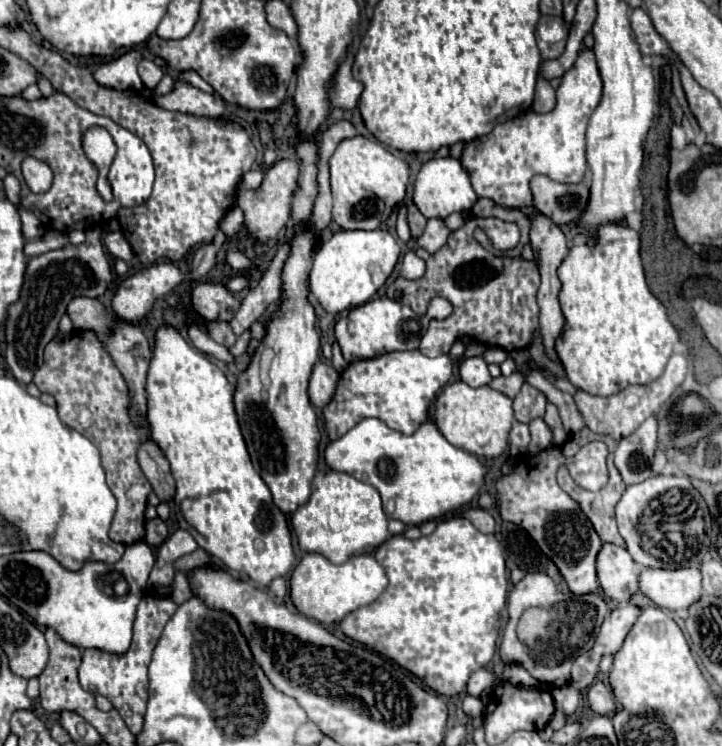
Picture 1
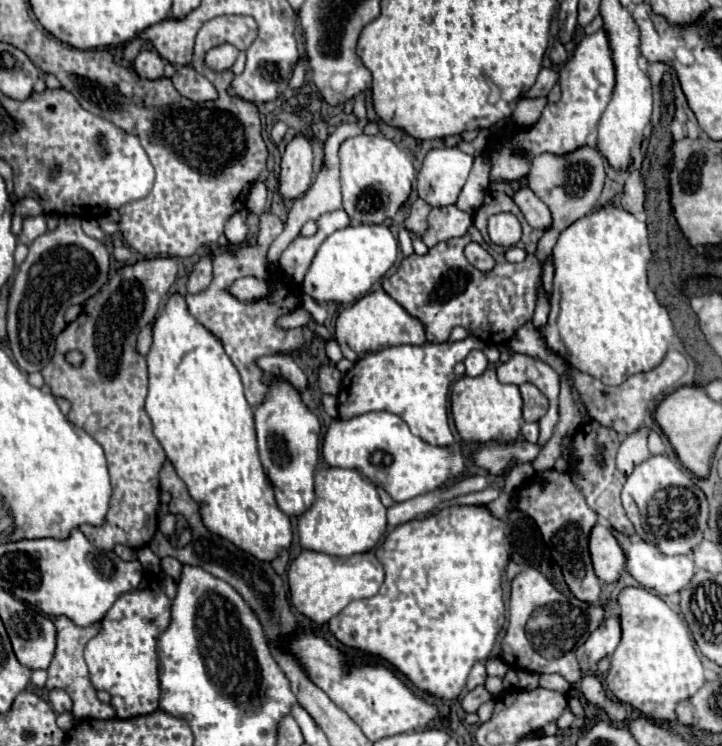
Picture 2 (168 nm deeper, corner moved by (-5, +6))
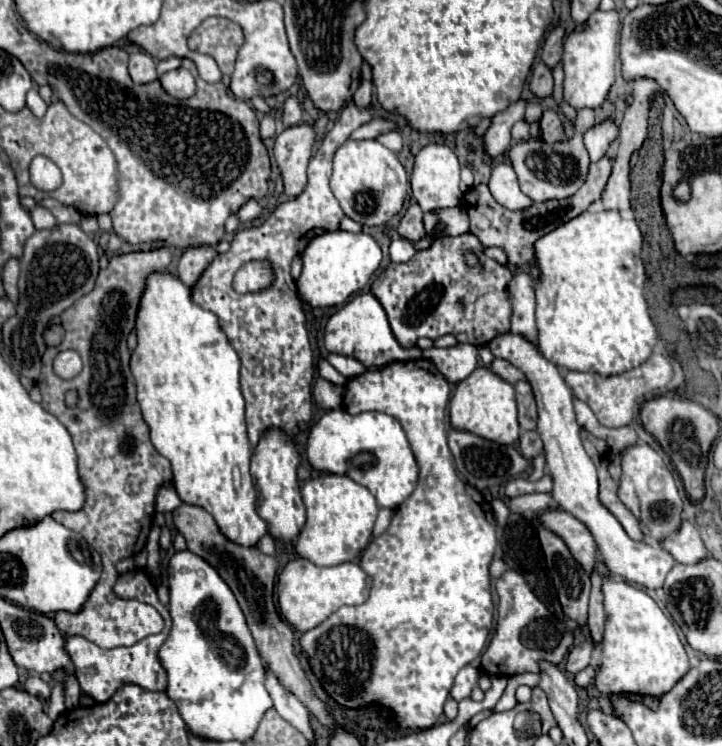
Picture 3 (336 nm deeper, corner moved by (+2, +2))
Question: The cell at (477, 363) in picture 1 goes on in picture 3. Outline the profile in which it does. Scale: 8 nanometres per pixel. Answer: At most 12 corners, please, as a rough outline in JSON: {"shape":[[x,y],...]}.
{"shape":[[473,344],[429,348],[447,382],[461,382],[477,368]]}

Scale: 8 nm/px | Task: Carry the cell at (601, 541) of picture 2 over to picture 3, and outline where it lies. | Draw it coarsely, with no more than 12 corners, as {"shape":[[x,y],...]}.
{"shape":[[565,510],[541,512],[573,558],[591,572],[597,546],[591,532]]}

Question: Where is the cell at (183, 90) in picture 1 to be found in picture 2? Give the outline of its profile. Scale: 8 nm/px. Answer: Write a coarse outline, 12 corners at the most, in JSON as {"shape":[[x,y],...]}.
{"shape":[[192,66],[176,68],[172,84],[194,102],[218,98],[214,84]]}

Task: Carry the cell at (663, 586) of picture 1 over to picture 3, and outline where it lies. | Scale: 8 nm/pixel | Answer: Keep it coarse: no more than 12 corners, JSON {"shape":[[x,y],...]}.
{"shape":[[529,338],[497,358],[527,376],[553,500],[589,528],[611,574],[661,588],[675,560],[631,540],[601,504],[573,392]]}

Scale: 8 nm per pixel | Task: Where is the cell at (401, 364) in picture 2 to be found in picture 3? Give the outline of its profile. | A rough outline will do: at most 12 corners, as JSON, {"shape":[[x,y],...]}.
{"shape":[[425,358],[345,384],[397,418],[413,494],[373,580],[299,638],[339,706],[443,714],[494,622],[491,504],[459,480]]}

